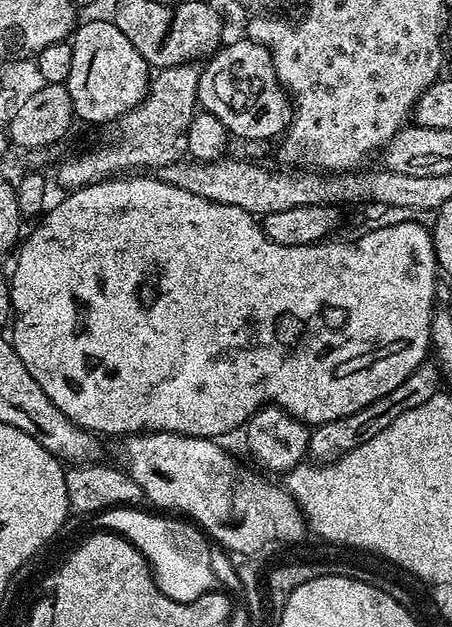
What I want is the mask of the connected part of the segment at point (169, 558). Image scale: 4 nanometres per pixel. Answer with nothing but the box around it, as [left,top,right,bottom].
[102,508,218,602]

